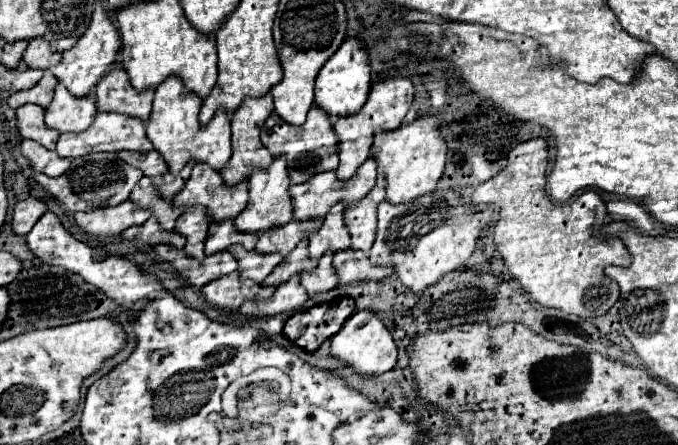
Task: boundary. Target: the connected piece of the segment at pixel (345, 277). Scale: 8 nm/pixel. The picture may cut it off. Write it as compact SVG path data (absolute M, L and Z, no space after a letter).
M348 248L334 253L334 271L338 275L338 287L346 287L354 281L382 280L390 276L393 267L372 266L368 256Z

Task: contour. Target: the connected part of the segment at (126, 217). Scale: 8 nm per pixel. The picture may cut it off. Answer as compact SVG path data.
M124 201L118 207L106 207L92 213L76 213L74 219L78 227L90 235L106 237L120 235L124 229L132 225L142 225L150 217L150 211L134 207L134 203Z

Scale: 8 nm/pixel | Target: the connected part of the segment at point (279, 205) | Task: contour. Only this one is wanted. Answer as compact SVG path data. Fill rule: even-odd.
M282 157L274 159L268 171L254 171L248 179L248 205L246 209L234 219L234 225L240 233L250 233L250 235L264 235L272 229L284 227L286 223L292 221L292 207L290 207L290 195L288 195L288 185L290 179L286 175L286 161Z

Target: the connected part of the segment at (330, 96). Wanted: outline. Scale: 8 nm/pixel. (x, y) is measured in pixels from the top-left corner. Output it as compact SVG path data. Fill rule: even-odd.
M346 39L316 77L316 89L314 89L316 107L322 109L324 113L328 113L330 117L348 117L362 109L362 105L366 103L366 97L368 97L368 91L370 91L368 57L366 57L360 41Z

